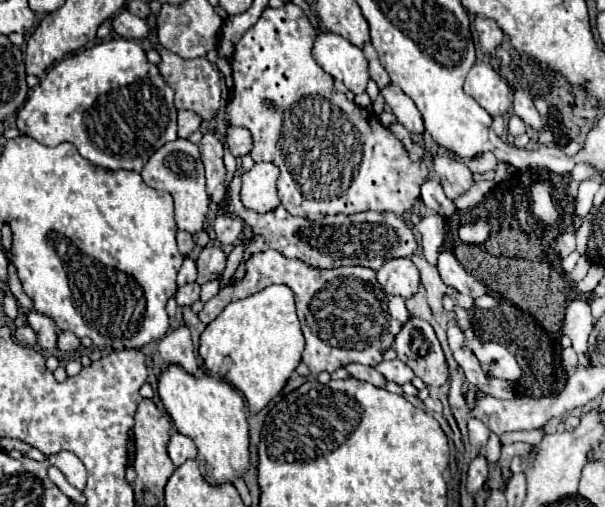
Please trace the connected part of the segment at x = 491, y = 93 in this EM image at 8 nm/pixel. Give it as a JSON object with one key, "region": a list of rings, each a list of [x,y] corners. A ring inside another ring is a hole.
{"region":[[[483,60],[475,62],[475,66],[469,70],[463,90],[491,116],[503,116],[513,102],[513,90],[505,84],[497,70],[493,70],[493,66]]]}

